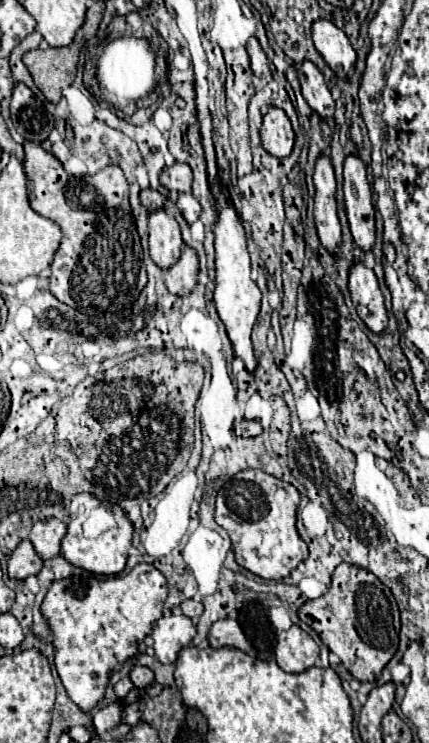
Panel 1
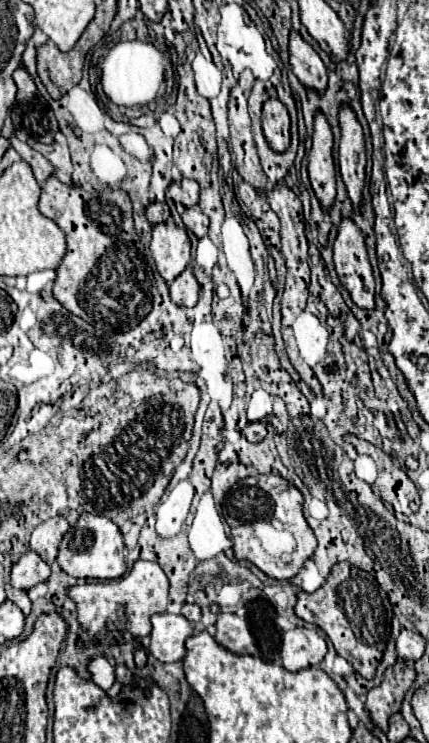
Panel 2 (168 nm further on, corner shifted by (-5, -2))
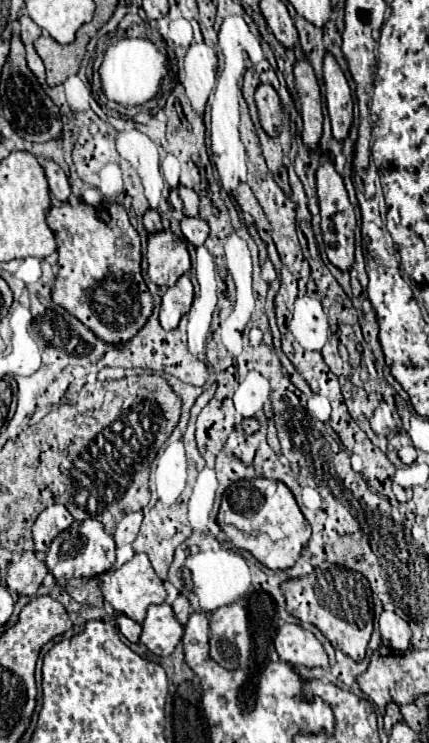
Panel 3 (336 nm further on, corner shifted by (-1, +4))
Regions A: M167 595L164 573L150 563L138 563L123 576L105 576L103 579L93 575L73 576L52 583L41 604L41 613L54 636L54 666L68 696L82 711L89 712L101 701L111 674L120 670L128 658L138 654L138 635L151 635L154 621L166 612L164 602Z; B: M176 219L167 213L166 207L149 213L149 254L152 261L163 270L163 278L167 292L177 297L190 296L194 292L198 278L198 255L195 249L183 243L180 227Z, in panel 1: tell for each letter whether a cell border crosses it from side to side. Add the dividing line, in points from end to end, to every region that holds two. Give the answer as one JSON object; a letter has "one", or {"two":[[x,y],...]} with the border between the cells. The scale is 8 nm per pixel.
{"A":"one","B":{"two":[[183,243],[180,255],[175,263],[163,270]]}}

